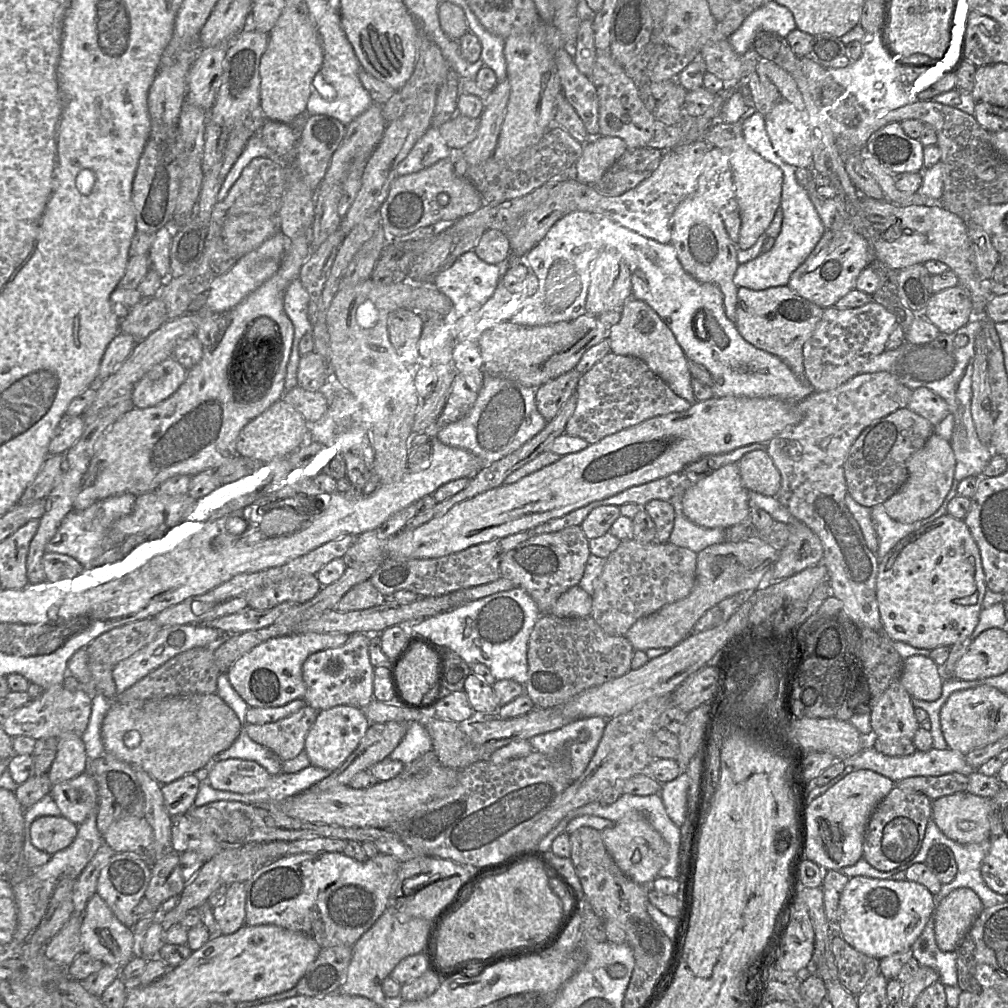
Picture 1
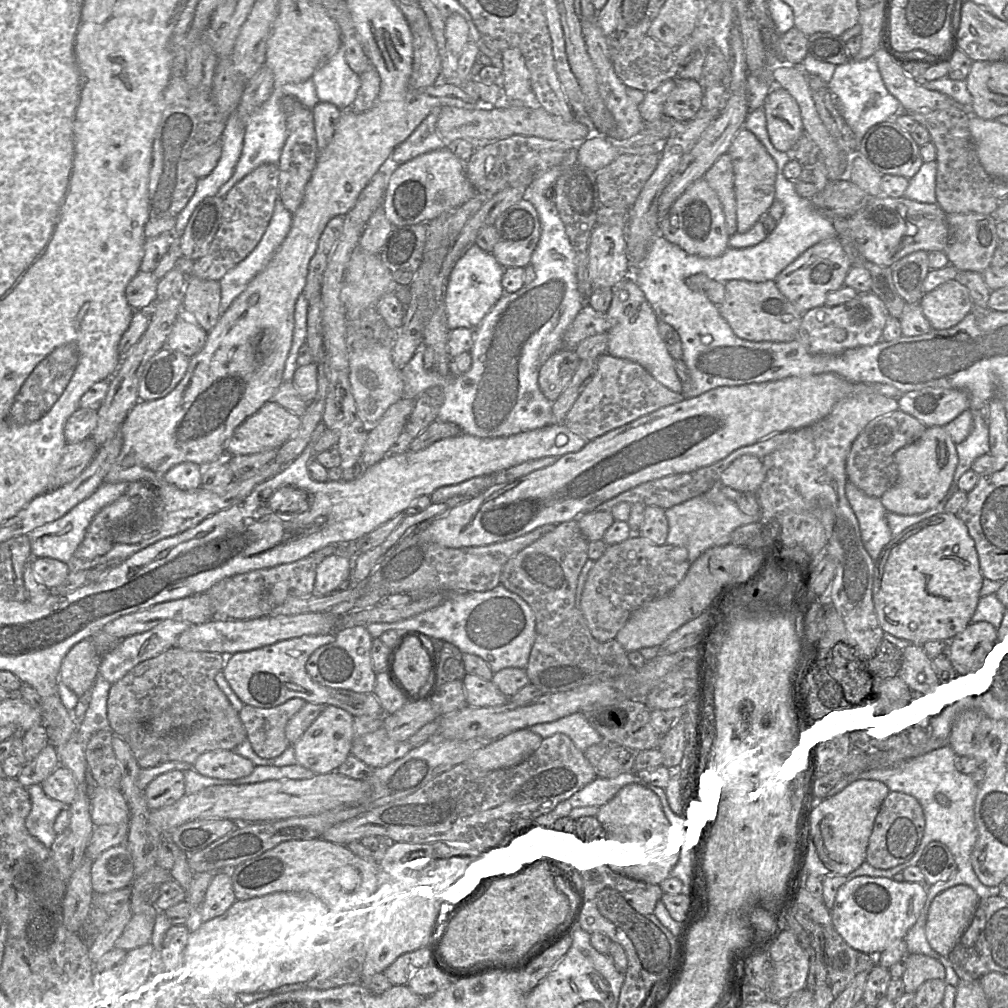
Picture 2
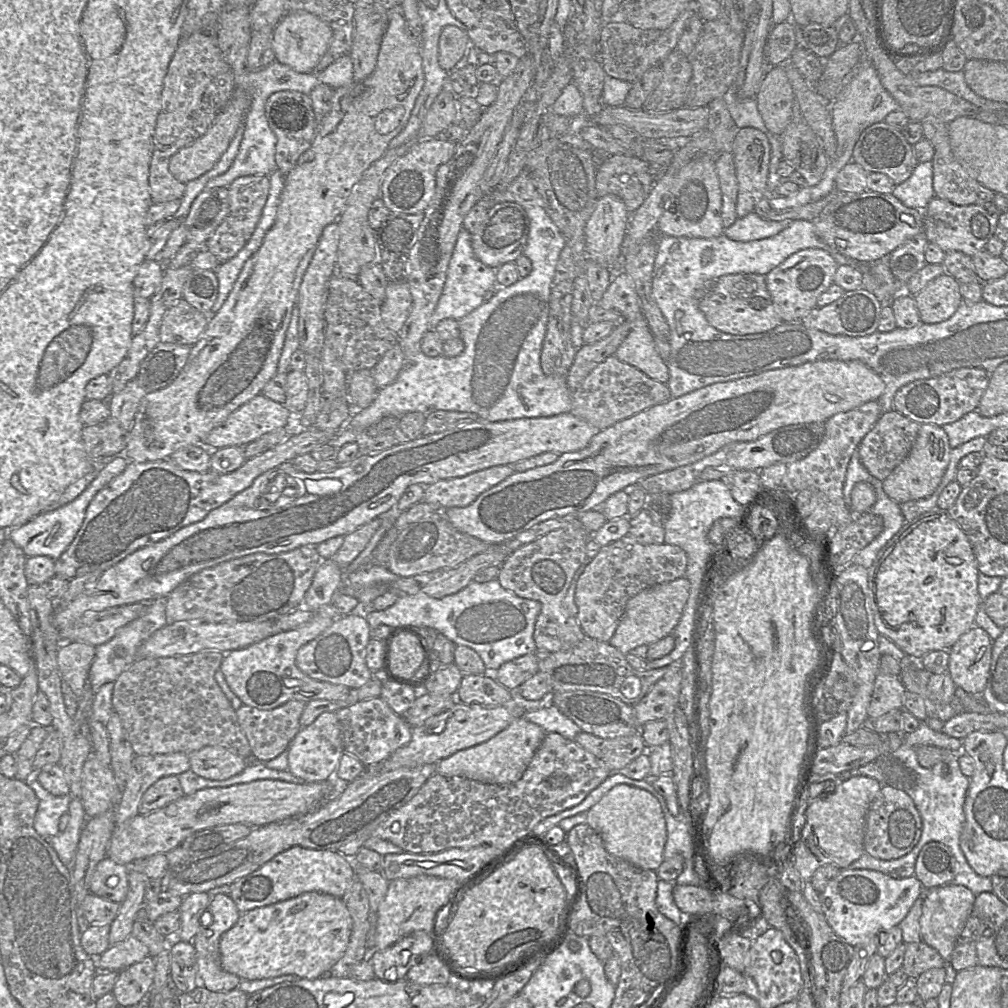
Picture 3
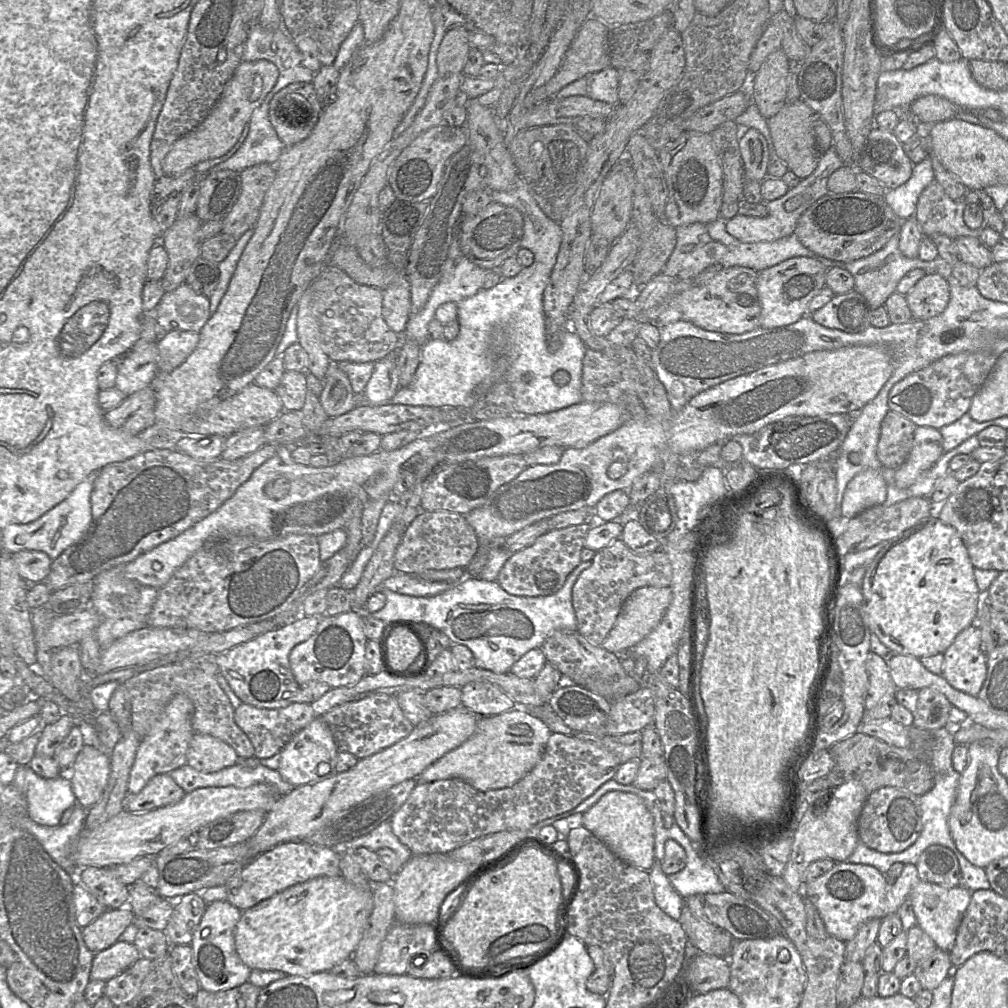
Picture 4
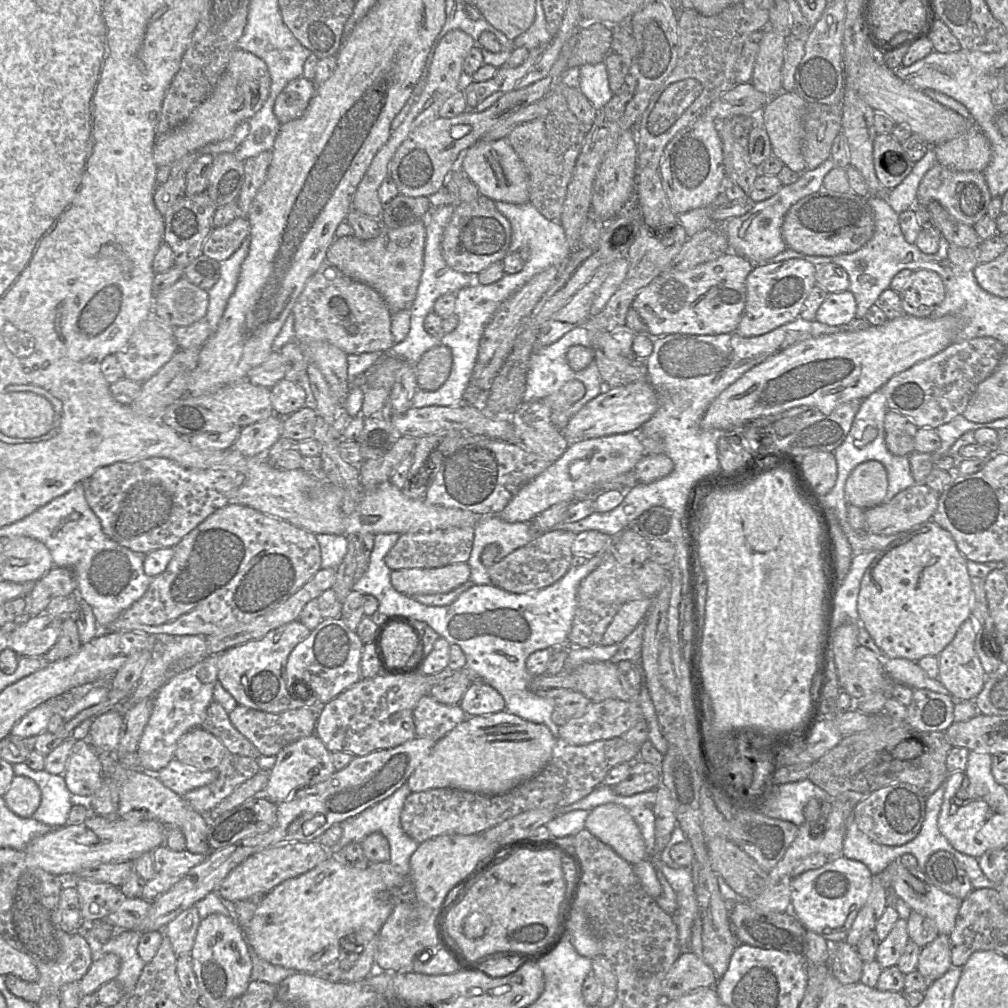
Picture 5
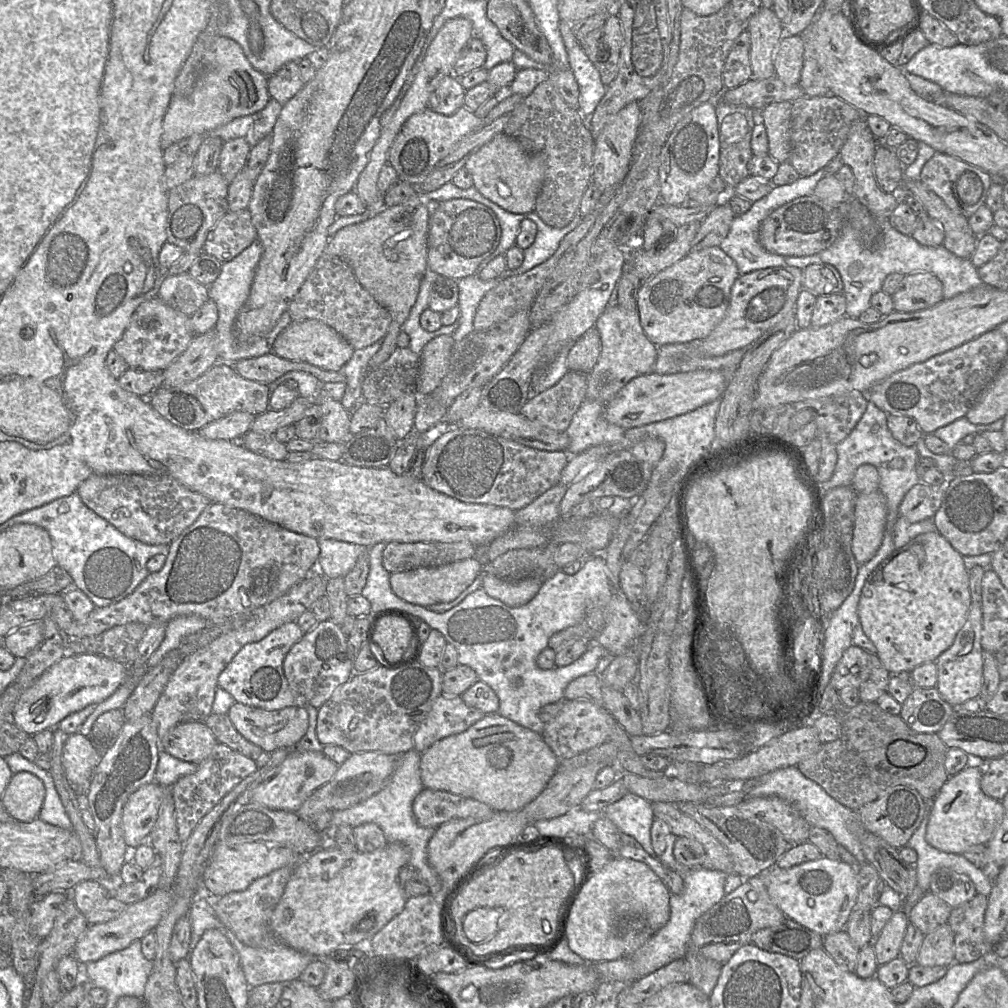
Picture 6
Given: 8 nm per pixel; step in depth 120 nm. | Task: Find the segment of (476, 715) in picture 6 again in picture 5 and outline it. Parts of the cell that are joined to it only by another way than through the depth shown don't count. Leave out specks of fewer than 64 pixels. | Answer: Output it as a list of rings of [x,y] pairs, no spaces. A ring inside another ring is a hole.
[[[425,695],[413,711],[415,734],[420,738],[438,741],[467,717],[459,704],[441,704],[430,695]]]

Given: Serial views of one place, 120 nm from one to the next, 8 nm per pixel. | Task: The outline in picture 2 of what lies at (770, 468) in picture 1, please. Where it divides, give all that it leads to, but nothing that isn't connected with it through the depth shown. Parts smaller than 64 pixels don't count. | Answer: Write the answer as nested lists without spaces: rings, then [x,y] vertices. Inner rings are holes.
[[[743,455],[735,460],[720,476],[719,485],[743,493],[757,493],[766,477],[762,459]]]

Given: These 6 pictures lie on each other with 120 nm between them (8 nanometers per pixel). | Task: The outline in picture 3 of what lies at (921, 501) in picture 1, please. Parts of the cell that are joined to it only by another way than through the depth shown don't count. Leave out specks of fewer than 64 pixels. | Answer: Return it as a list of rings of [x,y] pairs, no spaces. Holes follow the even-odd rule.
[[[921,424],[907,457],[883,481],[883,490],[898,504],[930,496],[941,482],[950,461],[951,447],[944,430],[935,424]]]

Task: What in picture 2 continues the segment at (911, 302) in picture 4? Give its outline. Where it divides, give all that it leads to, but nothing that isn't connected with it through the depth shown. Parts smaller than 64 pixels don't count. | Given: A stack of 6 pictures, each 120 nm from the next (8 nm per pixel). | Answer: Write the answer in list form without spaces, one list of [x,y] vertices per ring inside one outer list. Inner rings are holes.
[[[953,279],[925,293],[919,306],[932,329],[944,330],[961,322],[971,312],[973,302],[967,287]]]

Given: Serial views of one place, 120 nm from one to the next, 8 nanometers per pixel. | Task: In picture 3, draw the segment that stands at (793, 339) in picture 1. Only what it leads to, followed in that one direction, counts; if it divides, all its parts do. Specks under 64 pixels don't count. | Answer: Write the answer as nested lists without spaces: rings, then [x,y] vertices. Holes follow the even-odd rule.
[[[737,273],[719,277],[712,290],[699,301],[699,309],[712,327],[732,335],[763,333],[783,323],[767,289],[765,276],[760,274]]]

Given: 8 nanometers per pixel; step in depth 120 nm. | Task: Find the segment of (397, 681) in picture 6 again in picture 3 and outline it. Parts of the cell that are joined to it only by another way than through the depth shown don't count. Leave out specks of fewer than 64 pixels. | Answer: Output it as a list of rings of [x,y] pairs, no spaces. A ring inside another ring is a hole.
[[[379,696],[340,708],[336,715],[341,726],[344,751],[356,757],[365,767],[386,759],[412,738],[412,727]]]

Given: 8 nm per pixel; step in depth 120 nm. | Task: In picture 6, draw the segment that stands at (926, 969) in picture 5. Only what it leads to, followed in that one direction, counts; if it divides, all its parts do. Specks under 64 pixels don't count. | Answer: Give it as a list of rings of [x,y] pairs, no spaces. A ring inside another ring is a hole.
[[[948,923],[924,936],[916,959],[921,966],[948,966],[954,958],[954,935]]]

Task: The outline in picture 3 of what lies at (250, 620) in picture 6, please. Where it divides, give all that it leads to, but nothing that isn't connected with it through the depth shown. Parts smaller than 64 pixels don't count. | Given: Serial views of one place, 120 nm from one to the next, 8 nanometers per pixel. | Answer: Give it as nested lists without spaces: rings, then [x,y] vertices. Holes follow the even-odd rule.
[[[173,752],[135,755],[122,787],[114,822],[120,825],[139,813],[139,804],[147,789],[162,777],[178,776],[190,770],[189,754]]]

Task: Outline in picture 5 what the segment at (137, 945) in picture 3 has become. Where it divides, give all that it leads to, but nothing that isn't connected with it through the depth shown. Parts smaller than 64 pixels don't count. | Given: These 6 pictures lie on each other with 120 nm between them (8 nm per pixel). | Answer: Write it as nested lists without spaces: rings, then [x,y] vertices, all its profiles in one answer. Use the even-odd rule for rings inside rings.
[[[109,953],[96,957],[84,977],[79,981],[81,995],[95,993],[104,984],[117,978],[121,966],[119,956]]]

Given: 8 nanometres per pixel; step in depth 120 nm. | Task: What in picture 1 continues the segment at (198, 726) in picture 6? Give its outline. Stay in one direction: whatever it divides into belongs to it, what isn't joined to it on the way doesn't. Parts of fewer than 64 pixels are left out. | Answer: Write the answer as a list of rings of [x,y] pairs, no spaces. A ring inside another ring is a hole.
[[[230,758],[212,761],[207,782],[217,790],[247,794],[266,787],[271,777],[272,775],[255,761]]]

